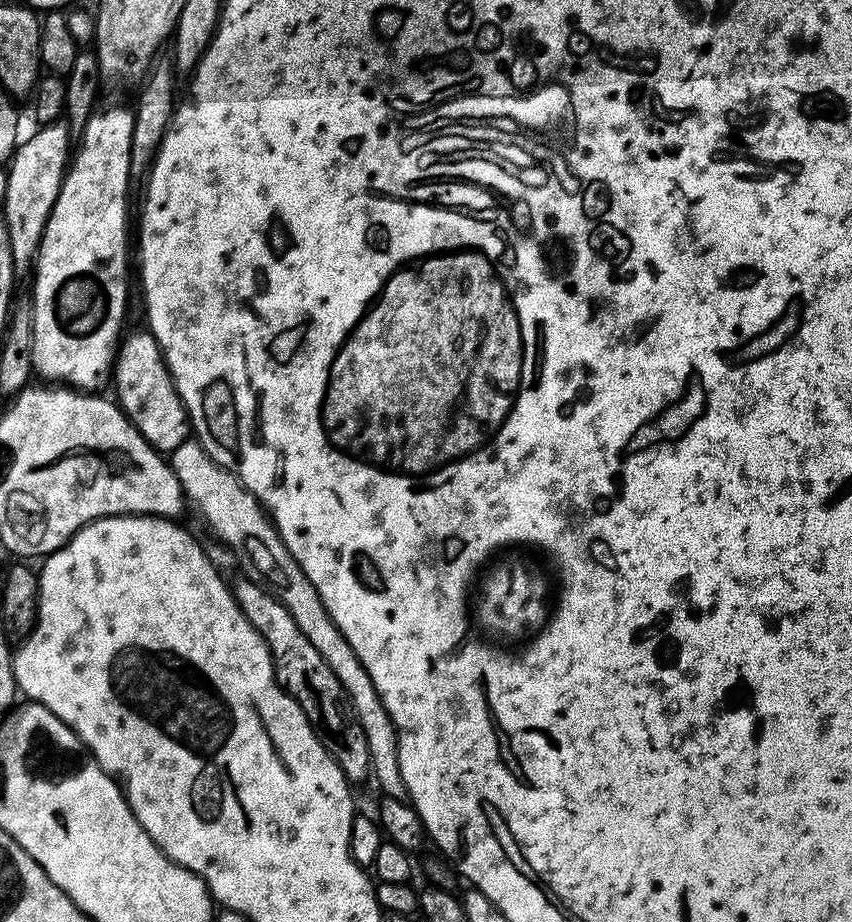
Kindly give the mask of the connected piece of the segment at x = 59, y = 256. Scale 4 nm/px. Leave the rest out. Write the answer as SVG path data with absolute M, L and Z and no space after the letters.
M104 108L93 111L85 124L85 130L78 139L80 149L75 149L70 163L61 182L60 193L56 204L45 223L41 235L39 251L35 256L34 271L36 277L32 280L32 321L34 322L34 338L32 339L32 371L40 375L44 382L55 382L60 386L71 386L77 390L96 390L104 379L109 379L110 365L121 339L120 327L124 324L124 311L128 308L128 182L131 177L131 140L134 134L136 113L129 108Z

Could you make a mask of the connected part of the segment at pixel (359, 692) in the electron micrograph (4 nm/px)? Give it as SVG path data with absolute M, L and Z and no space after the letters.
M195 438L184 440L182 446L174 449L170 454L170 463L178 482L184 487L185 497L191 503L193 500L200 507L205 522L210 524L213 530L242 559L249 560L265 576L263 579L274 589L275 595L279 596L286 610L294 614L294 622L298 622L302 634L306 634L314 650L318 650L318 654L326 658L326 666L330 666L330 670L338 674L338 682L342 682L342 686L348 691L356 716L366 734L366 742L370 746L370 758L372 759L370 772L374 780L376 776L377 782L380 783L380 792L390 798L407 801L406 782L402 782L402 770L398 766L396 728L392 724L390 714L384 703L380 701L378 690L374 690L374 682L370 674L366 674L358 654L354 654L350 642L346 642L342 630L338 630L338 626L324 609L316 587L306 578L300 565L286 550L275 523L264 511L260 501L253 492L248 491L240 483L235 471L217 464L212 457L206 454L200 441Z

